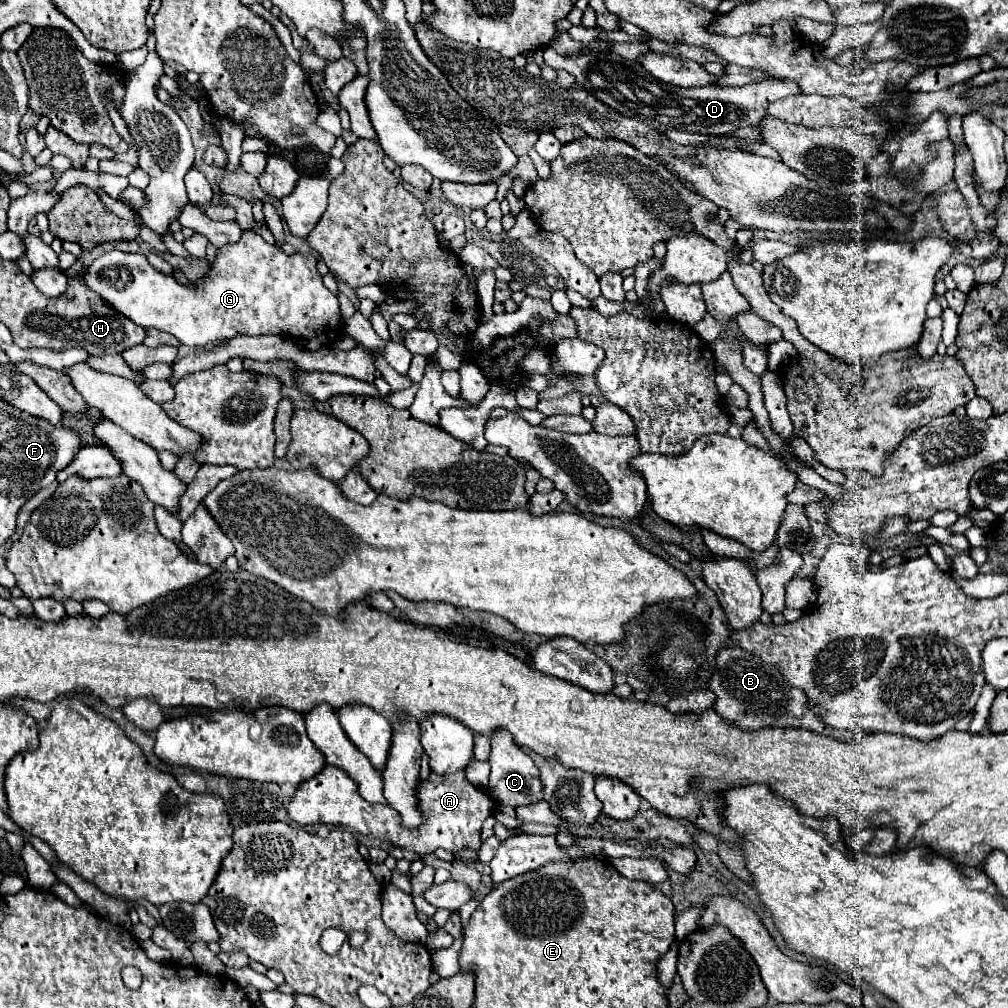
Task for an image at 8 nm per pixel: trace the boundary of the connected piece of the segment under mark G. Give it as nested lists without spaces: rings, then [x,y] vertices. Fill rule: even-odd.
[[[252,230],[242,232],[240,242],[218,248],[218,256],[212,264],[210,274],[204,276],[204,280],[192,288],[186,288],[178,284],[174,276],[166,276],[152,268],[144,254],[128,254],[120,250],[110,250],[96,258],[92,266],[86,268],[84,280],[92,292],[96,292],[104,302],[108,302],[108,306],[130,318],[134,324],[142,326],[144,330],[164,330],[192,348],[202,348],[208,342],[230,340],[238,334],[280,334],[290,338],[318,340],[324,346],[332,346],[334,340],[340,336],[342,314],[338,308],[338,300],[324,286],[322,276],[316,270],[316,256],[298,252],[288,256],[274,244],[262,240],[262,236]]]

